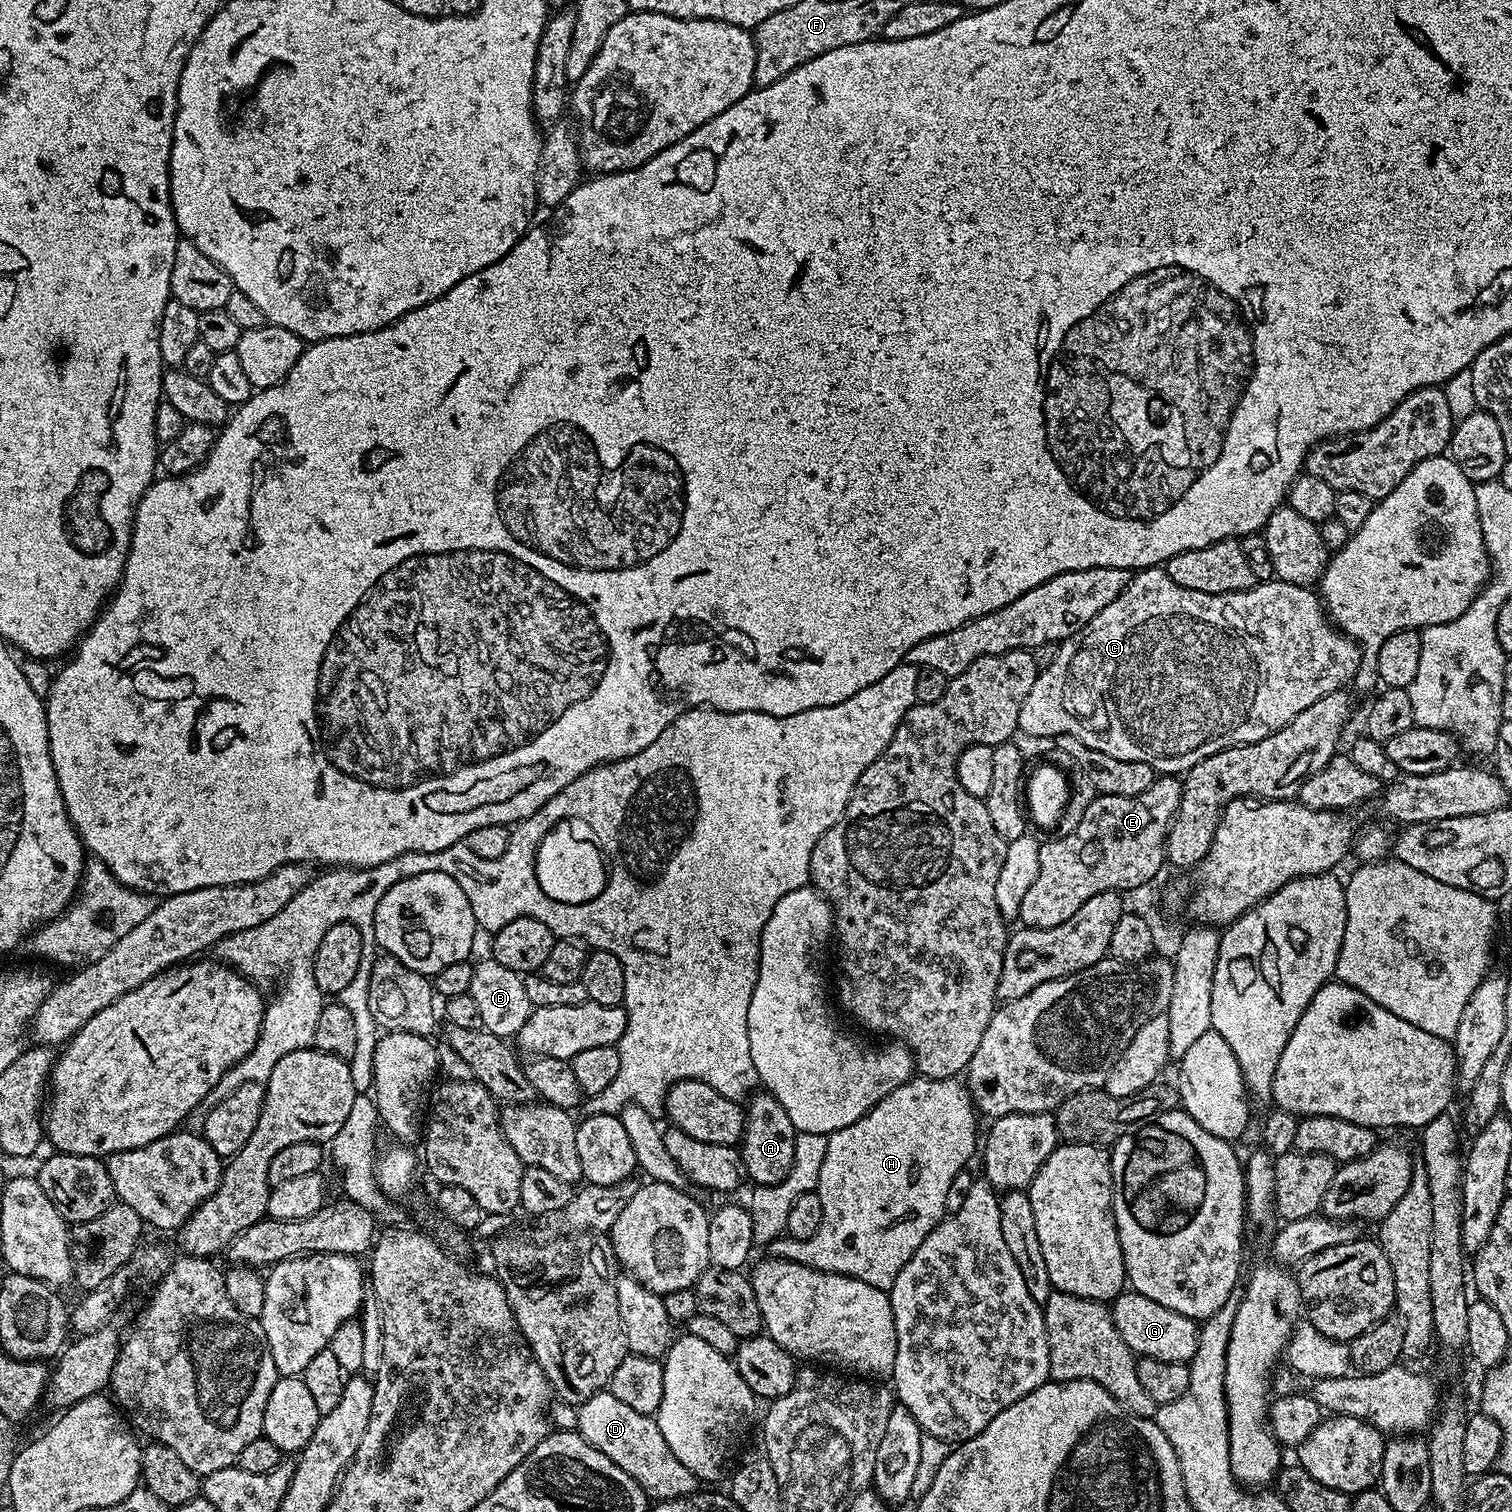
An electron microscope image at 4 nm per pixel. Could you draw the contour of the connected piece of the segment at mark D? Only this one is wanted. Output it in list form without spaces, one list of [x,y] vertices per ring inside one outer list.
[[[610,1391],[594,1394],[585,1404],[579,1405],[576,1413],[576,1428],[581,1438],[590,1442],[594,1450],[602,1450],[614,1466],[622,1466],[638,1486],[647,1492],[653,1501],[673,1500],[690,1496],[697,1491],[698,1481],[678,1458],[674,1458],[674,1450],[666,1446],[666,1438],[662,1438],[662,1430],[655,1416],[638,1414],[631,1406],[618,1402]]]

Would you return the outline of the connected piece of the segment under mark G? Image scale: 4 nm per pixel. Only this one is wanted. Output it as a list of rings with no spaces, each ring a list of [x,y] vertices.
[[[1131,1290],[1121,1292],[1111,1301],[1110,1311],[1118,1334],[1122,1334],[1122,1342],[1126,1342],[1137,1357],[1149,1356],[1175,1364],[1188,1364],[1194,1358],[1200,1337],[1197,1321]]]

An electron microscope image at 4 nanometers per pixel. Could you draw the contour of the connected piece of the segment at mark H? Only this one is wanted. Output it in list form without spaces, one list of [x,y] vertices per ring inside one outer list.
[[[917,1075],[915,1078],[907,1080],[902,1086],[898,1086],[898,1090],[886,1094],[886,1098],[882,1098],[882,1102],[878,1102],[866,1115],[858,1118],[858,1122],[850,1122],[850,1126],[846,1126],[828,1137],[829,1145],[826,1147],[826,1156],[822,1161],[821,1173],[818,1176],[815,1189],[818,1198],[822,1202],[822,1226],[818,1228],[814,1235],[805,1240],[776,1239],[770,1245],[771,1255],[778,1260],[793,1260],[802,1266],[810,1266],[819,1272],[833,1272],[850,1278],[858,1278],[875,1288],[891,1289],[894,1278],[898,1278],[902,1266],[906,1266],[906,1262],[910,1262],[910,1258],[914,1258],[918,1246],[922,1246],[922,1242],[926,1242],[928,1235],[944,1219],[946,1215],[944,1211],[946,1194],[949,1193],[950,1182],[954,1181],[954,1176],[959,1171],[969,1167],[968,1159],[975,1152],[977,1155],[976,1120],[978,1121],[978,1116],[974,1111],[972,1098],[968,1094],[967,1087],[959,1079],[928,1080],[924,1076]]]

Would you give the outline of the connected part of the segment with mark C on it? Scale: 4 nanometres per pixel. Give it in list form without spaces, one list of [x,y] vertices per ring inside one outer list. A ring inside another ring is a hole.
[[[1163,567],[1146,568],[1133,575],[1126,590],[1122,590],[1122,594],[1118,594],[1118,598],[1114,598],[1114,602],[1110,602],[1102,614],[1095,616],[1087,626],[1078,630],[1078,634],[1060,644],[1058,658],[1054,658],[1050,666],[1037,671],[1034,686],[1030,686],[1030,694],[1026,694],[1026,702],[1022,702],[1022,710],[1018,714],[1019,731],[1053,738],[1073,736],[1086,742],[1090,750],[1110,754],[1110,758],[1146,762],[1146,766],[1158,774],[1183,774],[1202,762],[1202,758],[1210,758],[1210,754],[1238,748],[1242,744],[1253,744],[1282,730],[1282,726],[1302,714],[1306,706],[1314,706],[1318,698],[1326,698],[1326,694],[1351,685],[1359,668],[1359,660],[1360,645],[1332,623],[1321,597],[1311,587],[1273,578],[1241,592],[1202,594],[1202,590],[1186,590],[1186,586],[1178,586],[1178,582],[1174,582]]]

